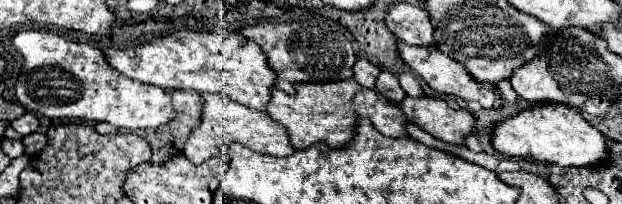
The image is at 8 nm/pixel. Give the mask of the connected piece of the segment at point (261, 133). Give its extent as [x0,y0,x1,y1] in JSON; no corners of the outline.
[183,93,295,165]

